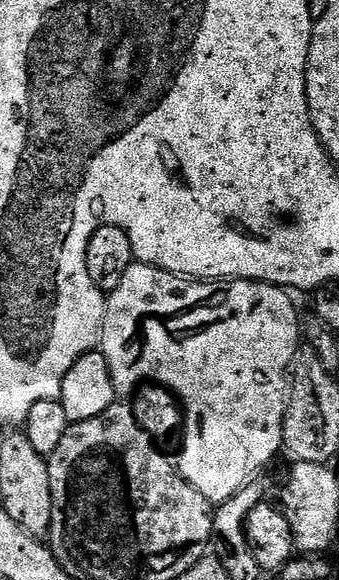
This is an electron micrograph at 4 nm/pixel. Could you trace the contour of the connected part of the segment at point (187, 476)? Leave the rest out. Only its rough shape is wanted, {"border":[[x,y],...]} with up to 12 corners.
{"border":[[134,262],[99,351],[174,386],[213,506],[281,451],[287,291]]}

